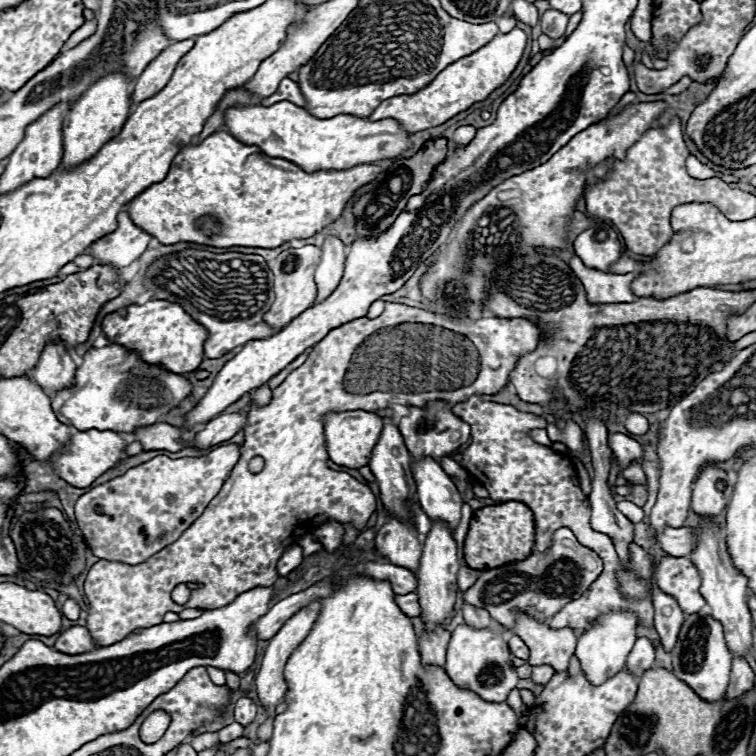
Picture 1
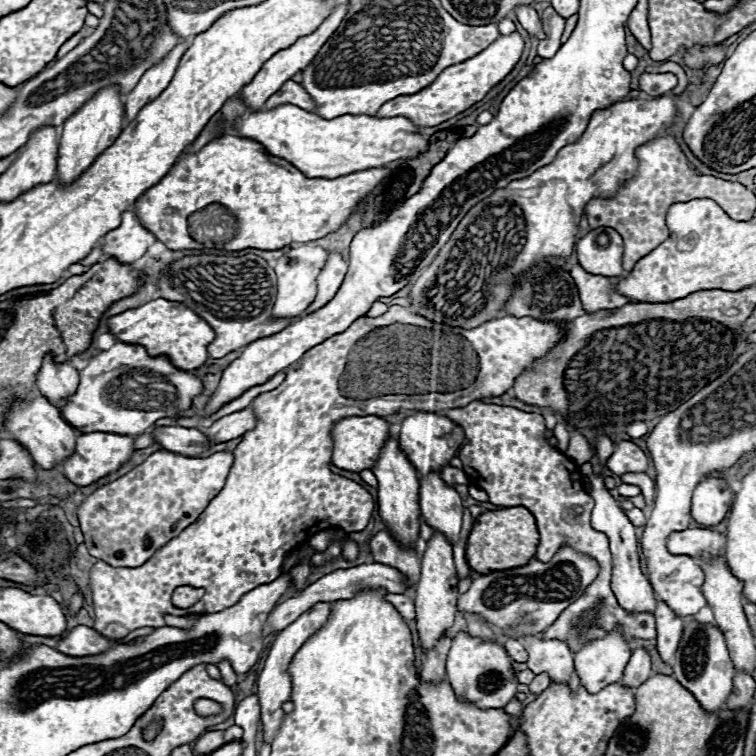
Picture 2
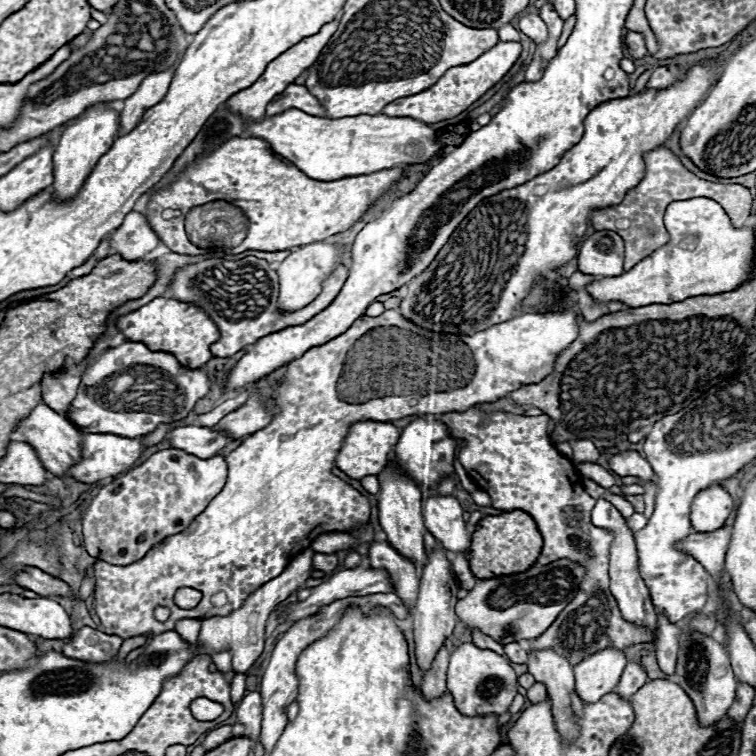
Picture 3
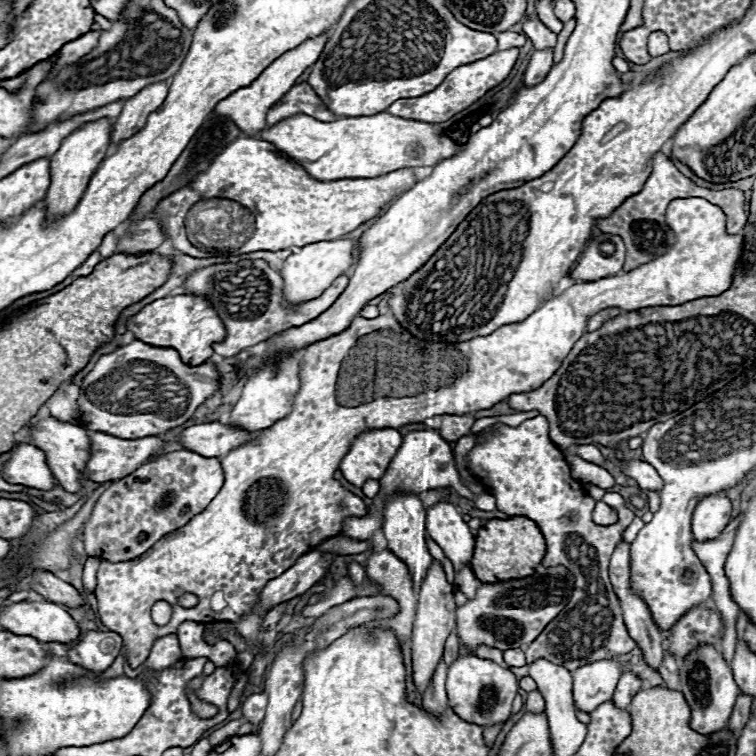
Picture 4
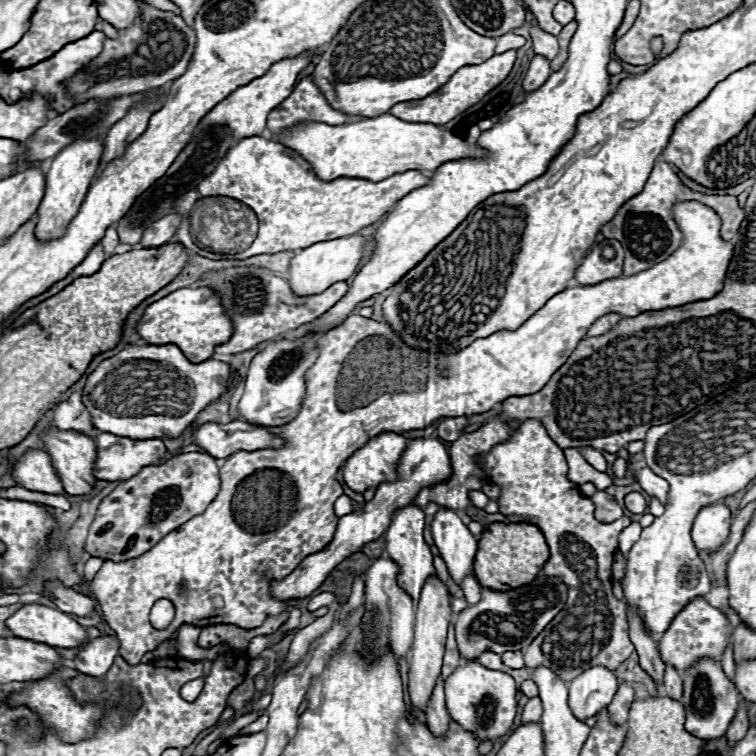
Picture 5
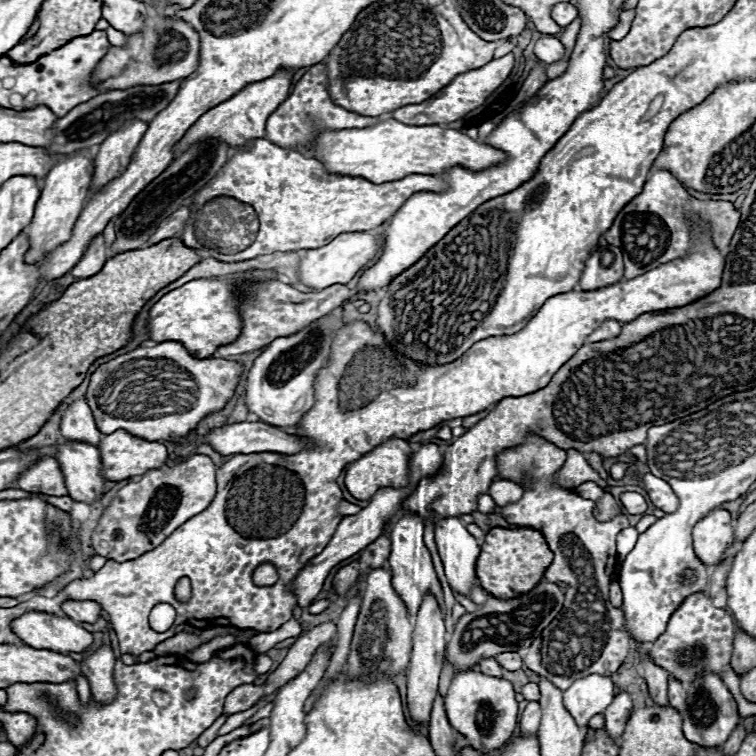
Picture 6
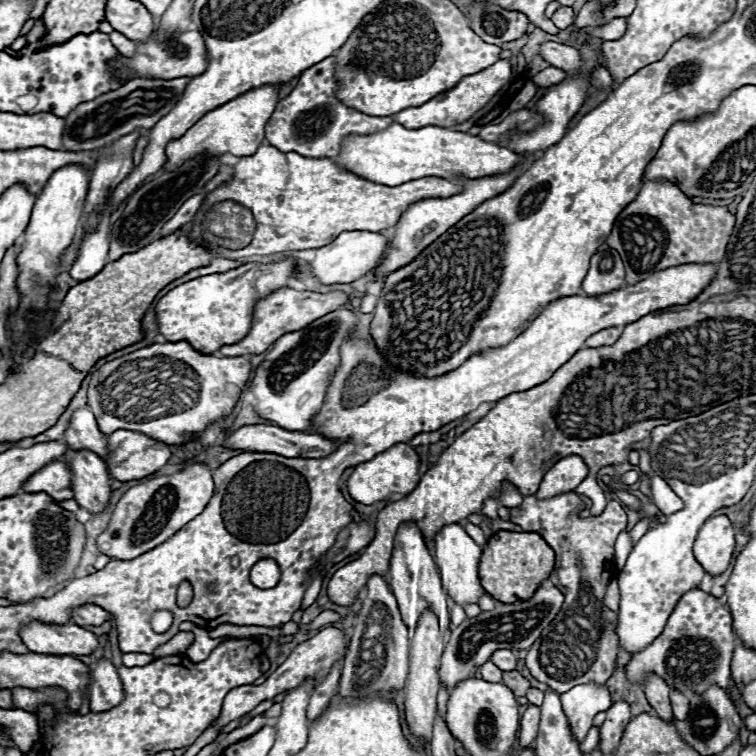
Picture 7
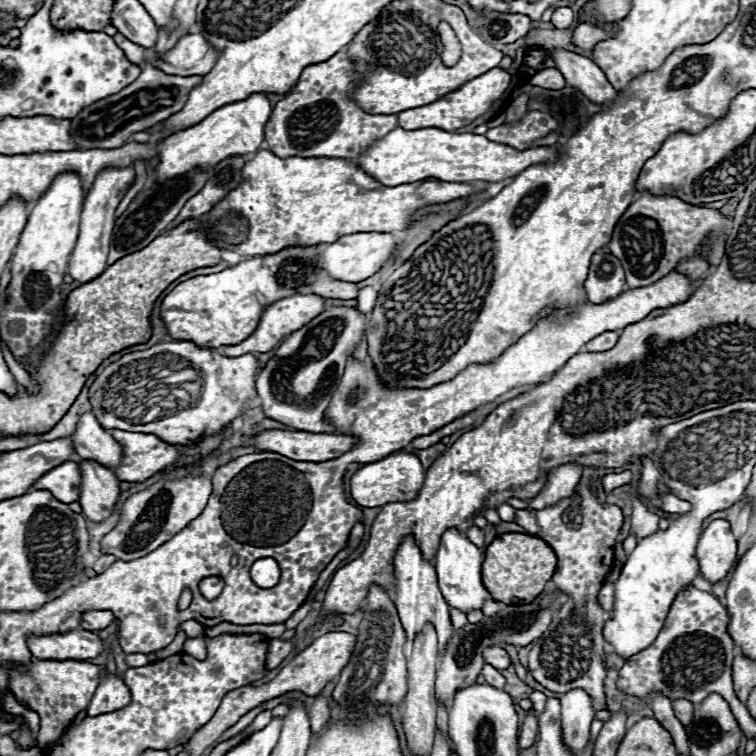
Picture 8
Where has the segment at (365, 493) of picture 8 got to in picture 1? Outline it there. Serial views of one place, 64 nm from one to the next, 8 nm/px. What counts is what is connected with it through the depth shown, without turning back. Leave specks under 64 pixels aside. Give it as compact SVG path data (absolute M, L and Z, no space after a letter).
M352 410L352 412L342 412L342 414L328 414L324 418L324 434L326 434L326 442L328 442L330 460L334 464L346 466L346 468L368 466L372 450L380 440L382 428L384 428L382 418L378 414L374 414L374 412Z

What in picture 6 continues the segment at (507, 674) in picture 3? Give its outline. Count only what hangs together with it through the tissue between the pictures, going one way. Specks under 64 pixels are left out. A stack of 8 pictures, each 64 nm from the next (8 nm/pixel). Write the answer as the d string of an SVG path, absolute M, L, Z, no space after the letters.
M466 670L452 678L446 696L446 716L450 726L462 734L468 744L482 752L490 754L494 750L502 750L510 738L514 736L514 728L518 722L518 702L512 684L504 678L490 678L478 670Z

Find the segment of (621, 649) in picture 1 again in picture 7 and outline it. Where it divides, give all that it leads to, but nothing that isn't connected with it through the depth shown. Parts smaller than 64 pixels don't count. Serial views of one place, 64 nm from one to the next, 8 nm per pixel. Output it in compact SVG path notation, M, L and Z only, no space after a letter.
M582 684L582 686L574 686L572 690L564 692L560 696L562 700L562 708L568 720L568 726L572 730L572 736L582 742L588 734L588 730L592 728L592 718L598 712L604 712L612 706L610 702L610 694L608 688L602 686L590 686L590 684Z

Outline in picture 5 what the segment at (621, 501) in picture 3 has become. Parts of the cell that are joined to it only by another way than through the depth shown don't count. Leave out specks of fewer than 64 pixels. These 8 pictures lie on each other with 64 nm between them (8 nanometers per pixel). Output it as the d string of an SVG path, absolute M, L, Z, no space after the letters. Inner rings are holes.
M460 416L460 418L444 418L438 426L438 438L442 440L456 440L460 436L460 430L468 426L468 418ZM524 422L508 442L494 446L484 456L484 468L488 472L490 482L502 486L500 496L500 512L510 522L528 522L542 530L546 536L546 542L550 546L550 558L544 566L544 574L550 578L560 578L568 586L568 600L564 610L534 638L534 642L528 646L524 654L524 662L528 668L550 668L560 676L564 682L574 680L578 674L586 672L594 666L604 666L610 670L616 670L632 652L634 644L628 638L628 618L626 618L626 602L616 600L612 596L612 558L618 550L618 534L630 524L628 516L622 516L614 520L612 524L602 524L594 518L594 506L592 500L580 494L578 484L572 484L566 478L568 466L562 452L548 452L548 450L560 450L546 434L544 426L540 422Z

